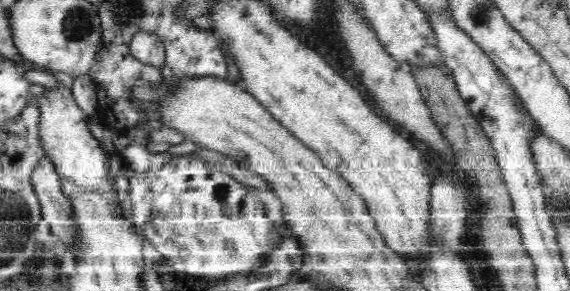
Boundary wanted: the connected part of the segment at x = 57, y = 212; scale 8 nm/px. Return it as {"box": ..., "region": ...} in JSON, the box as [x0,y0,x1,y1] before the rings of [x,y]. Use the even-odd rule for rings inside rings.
{"box":[30,156,72,247],"region":[[[46,156],[40,157],[30,173],[30,183],[41,205],[41,217],[51,226],[52,234],[70,247],[72,237],[72,220],[70,220],[70,204],[66,202],[60,176],[54,169],[52,160]]]}

